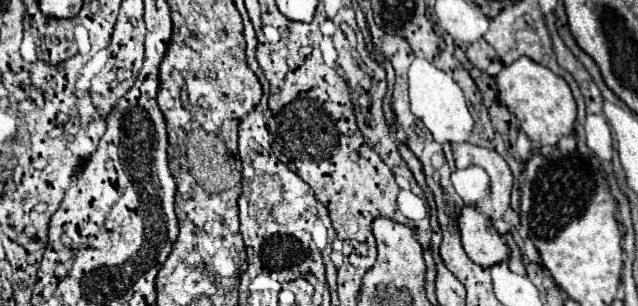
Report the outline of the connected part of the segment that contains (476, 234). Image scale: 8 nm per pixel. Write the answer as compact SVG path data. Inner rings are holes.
M463 207L459 217L459 231L463 249L469 259L481 267L491 267L511 257L505 237L499 235L489 217L473 207Z

